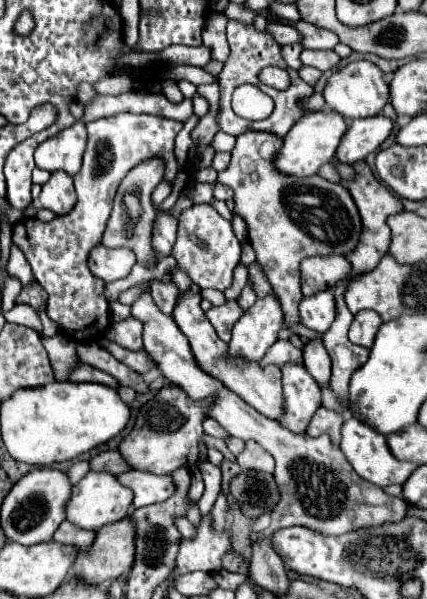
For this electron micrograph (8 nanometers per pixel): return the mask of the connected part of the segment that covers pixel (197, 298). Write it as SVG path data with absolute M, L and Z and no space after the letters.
M187 292L185 296L179 296L177 306L173 310L173 318L177 322L177 326L181 328L181 332L189 338L193 356L197 360L197 364L211 376L215 376L217 380L221 380L229 390L233 390L235 394L239 394L249 406L253 406L257 412L261 412L263 416L271 418L271 420L279 420L279 414L283 412L283 398L281 398L281 370L275 364L267 364L261 366L259 362L249 362L243 358L231 358L229 354L229 344L223 342L215 328L211 326L211 322L205 318L201 306L201 294L193 294Z

